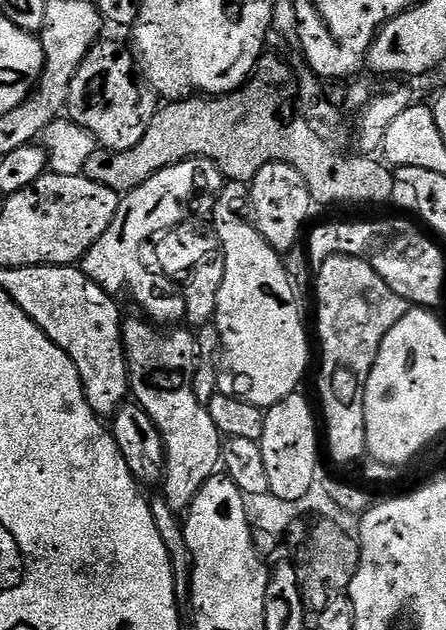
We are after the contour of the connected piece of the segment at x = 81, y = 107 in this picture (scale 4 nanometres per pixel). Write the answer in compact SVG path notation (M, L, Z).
M96 43L81 61L67 98L69 118L93 133L100 148L114 152L133 149L145 137L145 129L149 129L157 110L155 92L141 78L136 56L127 51L119 43Z

